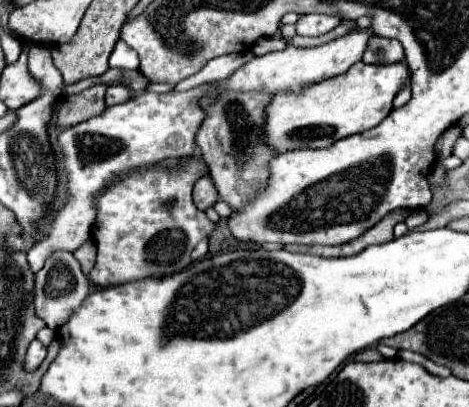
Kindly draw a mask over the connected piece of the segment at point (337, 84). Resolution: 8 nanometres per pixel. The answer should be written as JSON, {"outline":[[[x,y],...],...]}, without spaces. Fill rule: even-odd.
{"outline":[[[357,62],[345,74],[309,84],[301,92],[279,92],[265,106],[263,142],[283,154],[301,148],[325,148],[345,136],[369,130],[391,112],[393,96],[407,80],[407,64],[371,66]]]}

